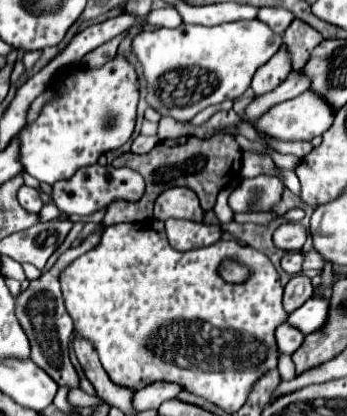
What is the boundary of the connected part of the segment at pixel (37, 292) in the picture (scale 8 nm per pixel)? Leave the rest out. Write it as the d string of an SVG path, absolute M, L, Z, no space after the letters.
M98 228L96 234L86 238L80 246L66 250L58 258L58 262L52 266L52 270L44 272L38 280L32 280L28 290L24 290L16 298L16 316L18 316L18 322L20 322L22 330L26 332L28 340L30 340L30 348L32 348L30 358L46 374L50 374L58 386L78 388L78 374L74 370L74 366L70 364L70 356L68 356L68 346L70 346L70 336L72 336L74 326L72 326L72 318L68 316L68 312L64 308L64 300L62 300L62 292L60 292L60 274L72 260L76 260L80 254L88 252L90 248L94 248L100 242L102 230L104 228Z

